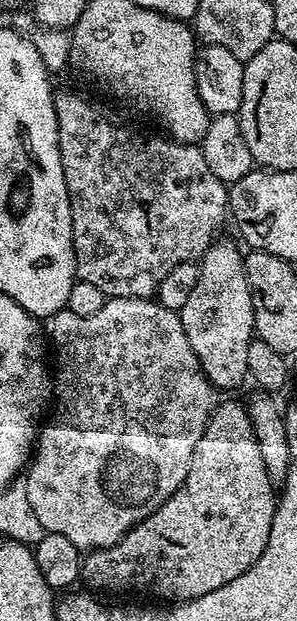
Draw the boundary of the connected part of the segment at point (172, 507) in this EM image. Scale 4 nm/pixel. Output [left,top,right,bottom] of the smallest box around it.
[83,402,277,603]

